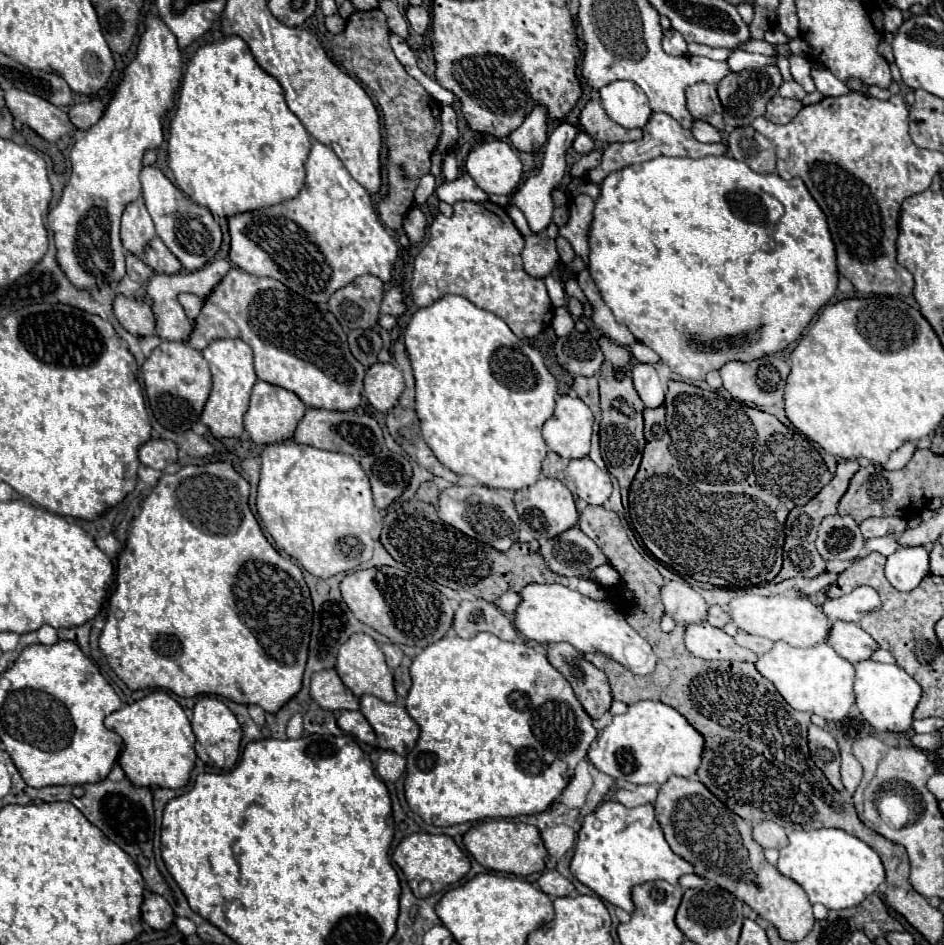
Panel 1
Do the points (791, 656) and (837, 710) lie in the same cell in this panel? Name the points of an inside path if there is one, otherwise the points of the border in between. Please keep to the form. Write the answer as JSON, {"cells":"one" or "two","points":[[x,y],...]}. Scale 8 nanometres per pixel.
{"cells":"one","points":[[819,682]]}

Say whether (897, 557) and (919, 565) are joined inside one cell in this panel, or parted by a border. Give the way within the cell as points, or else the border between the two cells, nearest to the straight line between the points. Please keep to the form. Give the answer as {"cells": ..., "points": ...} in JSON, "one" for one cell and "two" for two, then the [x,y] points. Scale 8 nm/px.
{"cells":"one","points":[[910,559]]}

